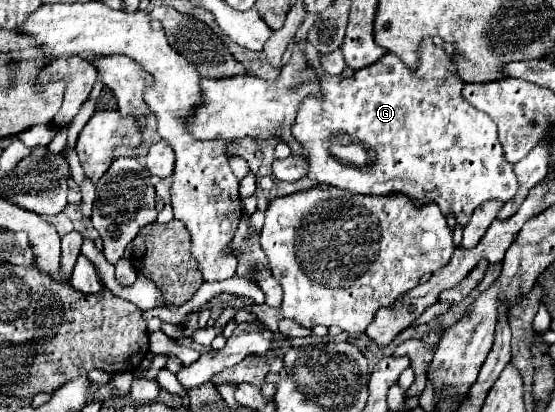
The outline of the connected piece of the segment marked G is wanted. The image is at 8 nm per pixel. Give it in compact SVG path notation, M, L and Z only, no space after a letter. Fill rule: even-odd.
M422 39L420 41L420 47L418 47L418 69L412 71L404 61L400 61L400 57L396 57L394 53L386 53L382 55L376 63L372 65L366 65L358 71L354 71L352 77L344 79L342 75L318 75L318 81L320 81L320 91L318 95L310 95L306 97L302 103L300 103L300 109L298 109L298 115L296 115L296 121L292 125L292 137L294 141L298 141L298 145L302 145L302 157L308 161L308 177L316 183L326 183L326 185L334 185L338 189L346 189L350 193L374 193L374 195L388 195L388 193L404 193L408 195L410 199L414 199L416 203L422 203L422 201L434 201L438 203L440 211L444 215L456 215L458 223L466 225L472 211L484 203L484 201L490 201L490 199L500 199L500 201L508 201L514 197L516 189L518 189L518 181L516 181L516 175L512 171L510 165L506 165L504 161L504 155L502 155L502 145L498 143L498 135L496 135L496 125L494 121L486 115L486 113L480 113L478 109L474 109L470 103L466 103L462 97L460 97L460 89L464 85L464 81L458 77L456 73L456 63L452 59L448 59L448 55L436 47L432 43L432 39ZM350 143L356 143L360 145L362 149L366 151L372 151L374 153L374 161L372 163L364 163L364 165L356 165L354 161L346 161L342 157L336 155L336 147L340 145L350 145Z

